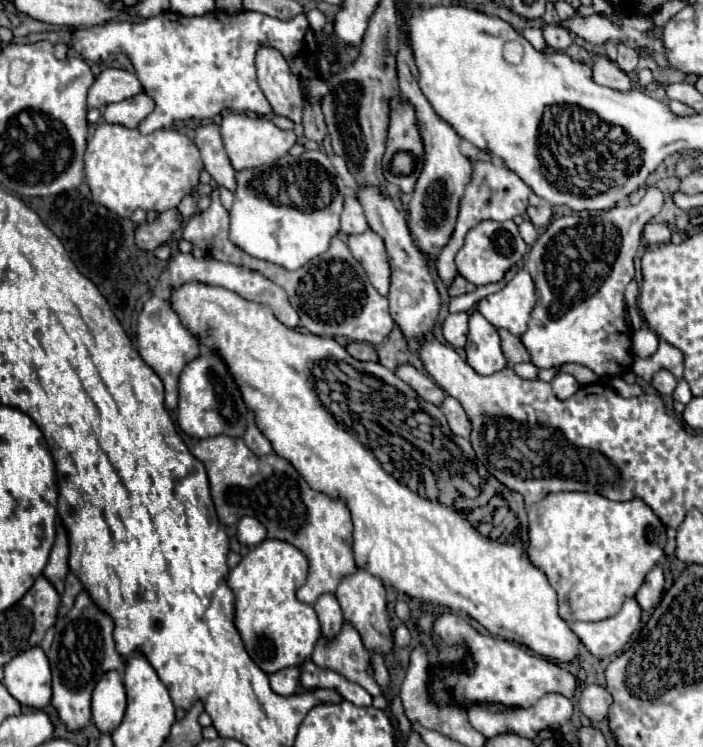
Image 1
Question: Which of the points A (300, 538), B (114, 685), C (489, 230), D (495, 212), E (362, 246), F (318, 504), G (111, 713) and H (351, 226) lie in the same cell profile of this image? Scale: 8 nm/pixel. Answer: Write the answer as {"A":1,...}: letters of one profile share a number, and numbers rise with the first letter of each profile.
{"A":1,"B":2,"C":3,"D":4,"E":5,"F":1,"G":2,"H":6}

